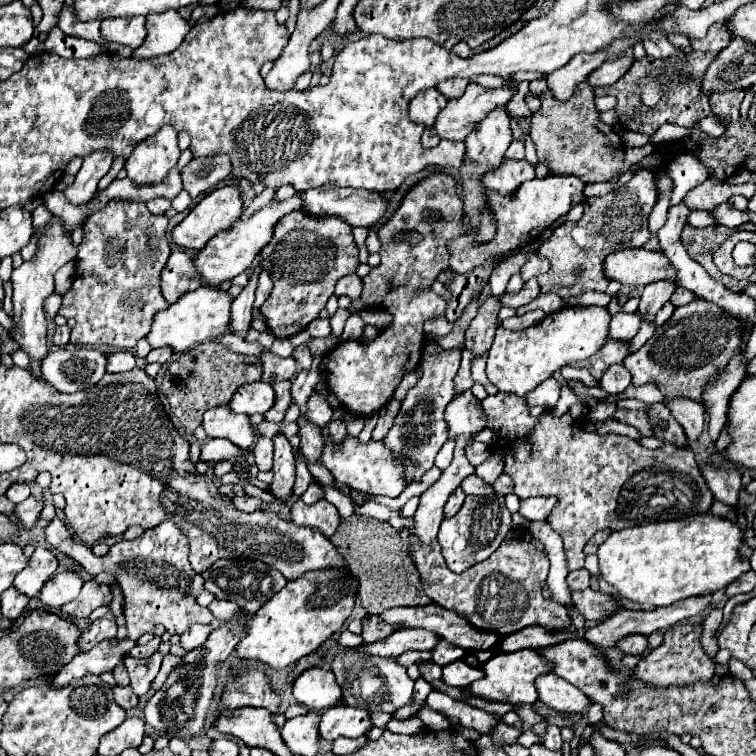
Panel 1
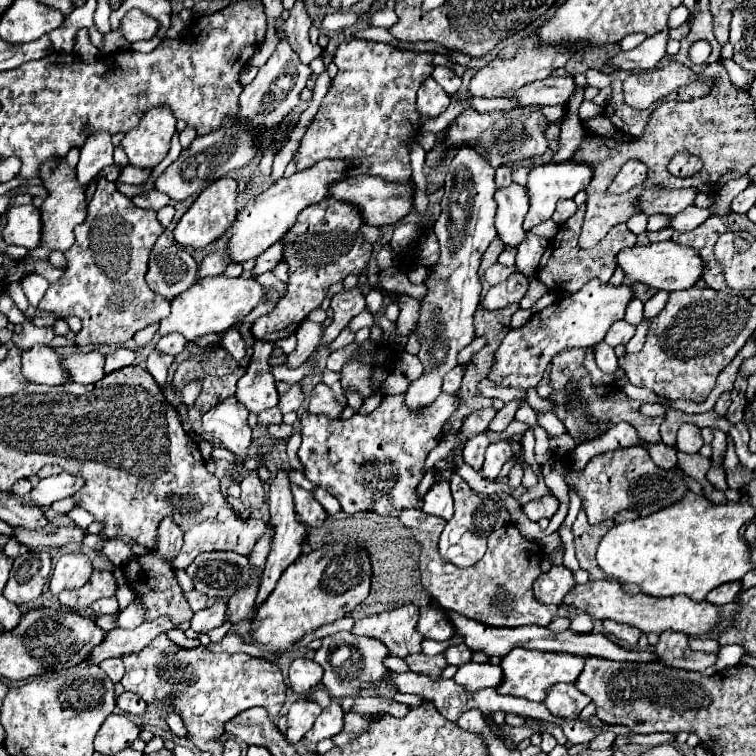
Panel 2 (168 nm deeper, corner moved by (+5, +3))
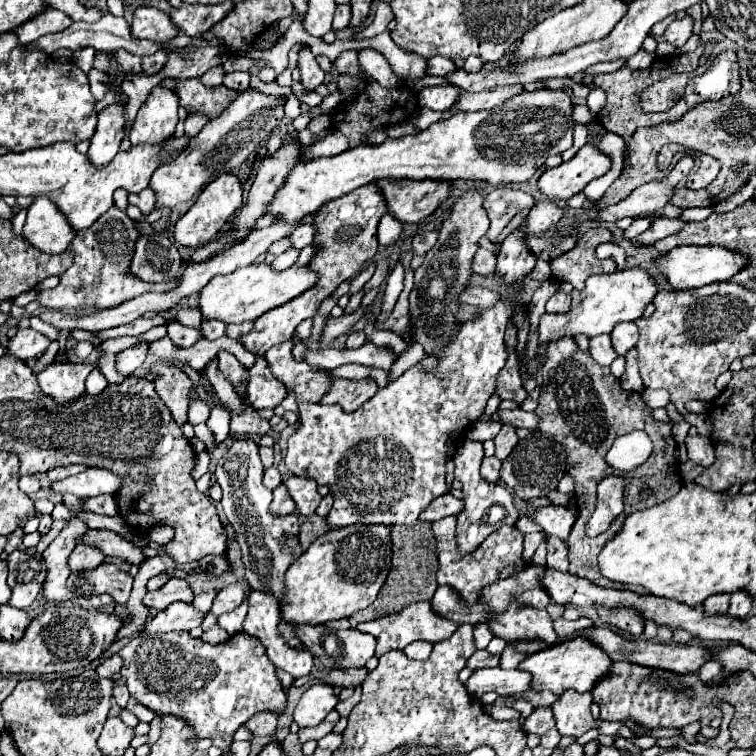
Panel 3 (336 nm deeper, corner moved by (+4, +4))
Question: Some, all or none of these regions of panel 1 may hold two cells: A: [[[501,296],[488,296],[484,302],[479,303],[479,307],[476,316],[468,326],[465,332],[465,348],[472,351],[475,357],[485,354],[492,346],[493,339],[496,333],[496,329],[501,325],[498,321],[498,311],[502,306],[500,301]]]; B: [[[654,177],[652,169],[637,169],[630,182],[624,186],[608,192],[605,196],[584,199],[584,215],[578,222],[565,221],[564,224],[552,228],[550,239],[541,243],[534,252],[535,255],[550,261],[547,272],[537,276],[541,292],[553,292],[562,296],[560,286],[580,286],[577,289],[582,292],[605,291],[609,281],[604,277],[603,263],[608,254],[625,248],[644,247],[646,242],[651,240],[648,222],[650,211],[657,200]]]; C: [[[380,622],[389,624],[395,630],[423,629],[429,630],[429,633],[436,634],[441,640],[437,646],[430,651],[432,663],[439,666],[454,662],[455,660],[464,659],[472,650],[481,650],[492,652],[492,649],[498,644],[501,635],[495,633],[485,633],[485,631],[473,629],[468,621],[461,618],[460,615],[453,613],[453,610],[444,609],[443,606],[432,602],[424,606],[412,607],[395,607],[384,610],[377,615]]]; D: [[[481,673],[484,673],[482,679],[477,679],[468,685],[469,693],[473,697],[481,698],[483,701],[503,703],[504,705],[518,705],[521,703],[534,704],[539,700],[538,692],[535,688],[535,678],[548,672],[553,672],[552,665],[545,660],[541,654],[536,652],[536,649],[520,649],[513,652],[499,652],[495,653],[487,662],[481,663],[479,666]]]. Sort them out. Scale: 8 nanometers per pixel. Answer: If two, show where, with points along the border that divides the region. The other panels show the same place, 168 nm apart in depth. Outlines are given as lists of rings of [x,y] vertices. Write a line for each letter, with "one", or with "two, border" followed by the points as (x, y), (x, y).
A: one
B: one
C: two, border (441, 639), (443, 638), (468, 652)
D: one

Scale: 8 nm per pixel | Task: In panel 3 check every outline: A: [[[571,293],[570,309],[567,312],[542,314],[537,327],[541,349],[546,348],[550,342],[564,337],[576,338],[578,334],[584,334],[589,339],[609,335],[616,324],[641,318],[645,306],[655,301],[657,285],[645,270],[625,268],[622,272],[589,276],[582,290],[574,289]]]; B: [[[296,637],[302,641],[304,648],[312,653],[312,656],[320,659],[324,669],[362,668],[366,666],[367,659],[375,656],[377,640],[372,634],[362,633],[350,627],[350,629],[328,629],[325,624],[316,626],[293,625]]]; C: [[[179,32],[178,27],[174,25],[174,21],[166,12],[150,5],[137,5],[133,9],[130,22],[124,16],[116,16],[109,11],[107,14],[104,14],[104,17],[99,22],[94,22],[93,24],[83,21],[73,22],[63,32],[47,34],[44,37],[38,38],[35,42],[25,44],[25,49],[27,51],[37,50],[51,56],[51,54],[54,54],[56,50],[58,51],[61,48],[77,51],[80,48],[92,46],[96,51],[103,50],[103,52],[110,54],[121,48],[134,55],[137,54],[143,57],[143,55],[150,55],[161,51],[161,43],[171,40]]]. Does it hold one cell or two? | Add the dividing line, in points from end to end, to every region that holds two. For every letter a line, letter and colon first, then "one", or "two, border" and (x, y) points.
A: one
B: one
C: two, border (130, 22), (130, 32), (135, 37), (149, 39), (160, 44)

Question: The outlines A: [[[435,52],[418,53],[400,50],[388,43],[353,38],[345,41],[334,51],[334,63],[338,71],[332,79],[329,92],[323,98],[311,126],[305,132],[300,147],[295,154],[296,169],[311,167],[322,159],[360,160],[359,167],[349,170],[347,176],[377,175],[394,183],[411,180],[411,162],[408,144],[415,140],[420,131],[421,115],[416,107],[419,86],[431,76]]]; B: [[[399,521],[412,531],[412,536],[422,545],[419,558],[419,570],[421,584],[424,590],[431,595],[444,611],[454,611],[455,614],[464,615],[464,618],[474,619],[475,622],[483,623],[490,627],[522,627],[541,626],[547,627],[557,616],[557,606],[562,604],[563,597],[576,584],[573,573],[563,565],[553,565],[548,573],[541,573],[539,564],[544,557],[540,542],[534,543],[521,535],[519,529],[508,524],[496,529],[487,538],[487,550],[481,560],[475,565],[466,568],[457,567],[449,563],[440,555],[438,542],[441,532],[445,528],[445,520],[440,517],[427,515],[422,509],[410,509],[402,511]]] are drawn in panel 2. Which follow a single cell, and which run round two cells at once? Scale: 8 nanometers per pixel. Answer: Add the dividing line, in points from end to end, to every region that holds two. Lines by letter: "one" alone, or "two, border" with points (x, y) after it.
A: one
B: two, border (542, 573), (531, 584), (531, 593), (541, 603), (548, 605), (551, 603), (556, 606)

